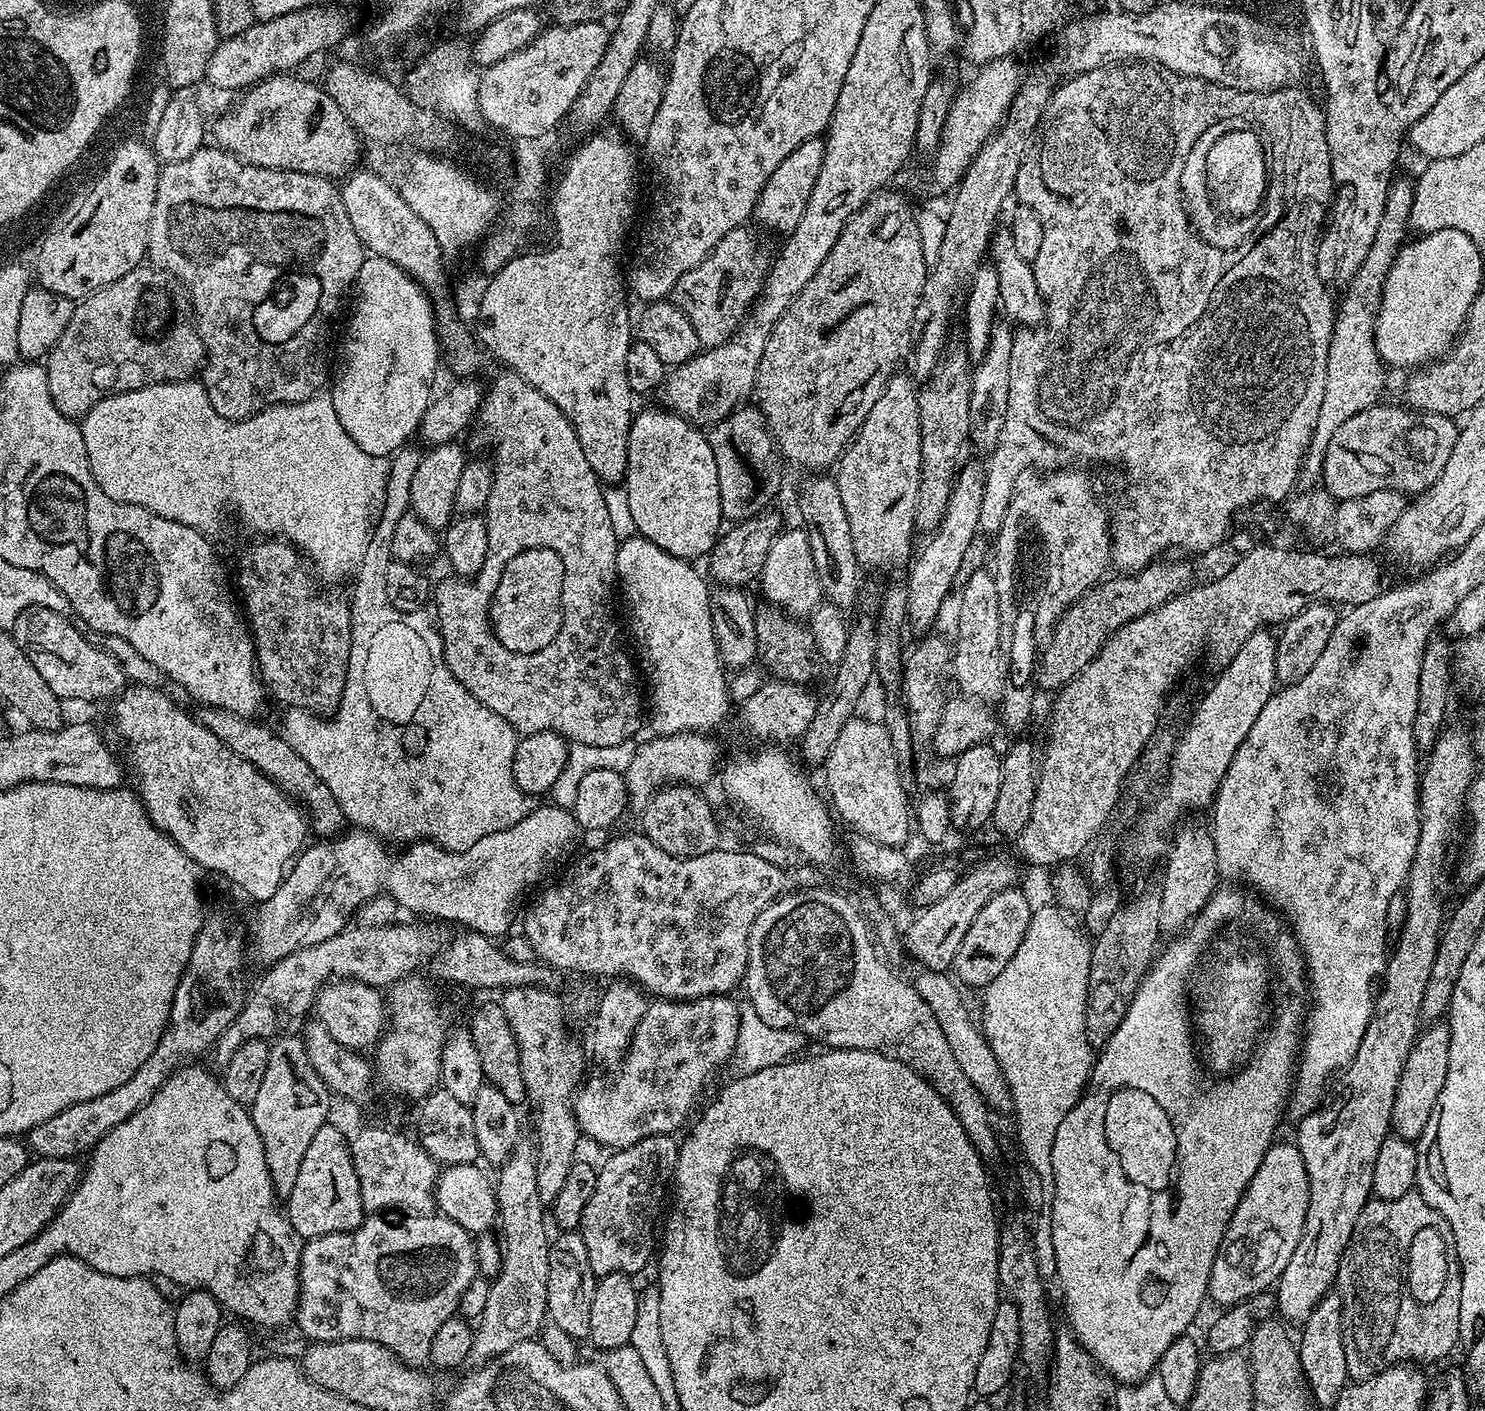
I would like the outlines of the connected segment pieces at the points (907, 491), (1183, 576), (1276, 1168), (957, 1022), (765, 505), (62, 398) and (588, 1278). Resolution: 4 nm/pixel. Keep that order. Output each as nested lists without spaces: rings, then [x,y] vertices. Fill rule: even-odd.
[[[897,374],[888,379],[878,402],[874,402],[874,410],[866,414],[866,422],[862,422],[855,438],[848,443],[834,472],[838,494],[842,494],[842,506],[846,506],[846,519],[850,522],[850,538],[854,538],[854,554],[861,569],[867,571],[869,568],[880,572],[891,564],[903,569],[914,556],[912,532],[917,531],[922,438],[918,392],[912,387],[911,375]]]
[[[1172,558],[1154,560],[1141,572],[1120,574],[1117,580],[1109,579],[1097,584],[1061,614],[1052,630],[1050,646],[1043,649],[1038,660],[1038,684],[1041,689],[1055,689],[1067,684],[1095,658],[1108,637],[1113,636],[1121,626],[1174,599],[1193,583],[1192,568],[1186,561],[1168,559]]]
[[[1273,1143],[1268,1153],[1262,1158],[1262,1166],[1250,1178],[1234,1214],[1224,1231],[1218,1254],[1214,1258],[1212,1277],[1208,1283],[1208,1295],[1214,1301],[1221,1300],[1224,1306],[1239,1304],[1255,1296],[1257,1292],[1267,1292],[1275,1285],[1286,1262],[1290,1262],[1290,1254],[1294,1254],[1294,1246],[1304,1233],[1304,1219],[1308,1209],[1308,1175],[1306,1162],[1296,1149],[1295,1143]]]
[[[920,970],[920,973],[914,977],[914,983],[918,994],[934,1010],[934,1018],[938,1018],[938,1026],[942,1026],[942,1034],[946,1034],[946,1042],[950,1042],[950,1050],[954,1053],[954,1058],[958,1061],[958,1066],[962,1066],[962,1074],[974,1082],[978,1094],[988,1103],[988,1107],[993,1113],[1000,1112],[1011,1113],[1012,1094],[1010,1086],[1004,1077],[1002,1066],[990,1046],[988,1037],[984,1034],[984,1029],[972,1017],[972,1012],[968,1009],[968,1004],[964,1001],[961,985],[948,972],[929,972]]]
[[[741,406],[725,420],[717,420],[707,433],[714,462],[718,466],[718,498],[720,514],[725,521],[749,520],[769,511],[772,499],[780,492],[780,464],[772,433],[759,407]]]
[[[141,266],[130,270],[130,274],[122,274],[118,282],[102,286],[102,290],[85,296],[76,304],[62,338],[58,338],[46,357],[48,389],[50,398],[54,398],[54,406],[70,419],[79,421],[107,396],[133,392],[151,384],[191,380],[201,371],[205,360],[204,343],[196,331],[194,316],[181,285],[155,266]]]
[[[580,1231],[560,1232],[551,1237],[548,1245],[550,1278],[546,1282],[547,1319],[568,1334],[575,1342],[588,1340],[590,1334],[590,1301],[598,1277],[590,1270],[590,1258],[586,1255],[586,1242],[582,1242]]]

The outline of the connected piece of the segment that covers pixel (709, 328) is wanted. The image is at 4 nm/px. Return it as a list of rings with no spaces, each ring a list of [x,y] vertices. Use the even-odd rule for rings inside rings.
[[[741,226],[730,230],[714,250],[694,270],[686,270],[674,286],[670,297],[676,308],[690,320],[705,349],[717,348],[733,336],[744,317],[764,290],[766,260],[760,244]]]

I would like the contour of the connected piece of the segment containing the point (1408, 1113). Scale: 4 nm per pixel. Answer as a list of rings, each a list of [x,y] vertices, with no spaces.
[[[1432,1022],[1428,1028],[1419,1033],[1412,1049],[1406,1054],[1406,1062],[1402,1070],[1402,1078],[1398,1078],[1398,1090],[1394,1094],[1394,1110],[1392,1111],[1391,1131],[1404,1140],[1419,1141],[1423,1132],[1429,1131],[1437,1113],[1436,1103],[1442,1094],[1442,1086],[1446,1086],[1446,1070],[1450,1070],[1450,1030],[1447,1023]]]

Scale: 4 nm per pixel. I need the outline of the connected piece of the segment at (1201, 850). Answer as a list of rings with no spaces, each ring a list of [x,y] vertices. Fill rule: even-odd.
[[[1187,820],[1175,829],[1171,837],[1172,845],[1169,848],[1167,845],[1166,848],[1168,861],[1164,864],[1164,884],[1160,888],[1160,931],[1164,934],[1183,932],[1204,909],[1218,887],[1216,851],[1211,827],[1207,823],[1199,824],[1196,820]]]

